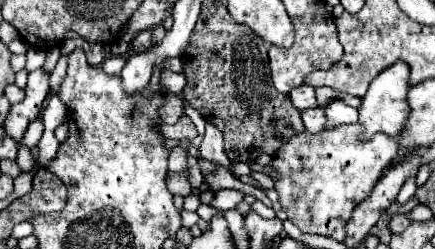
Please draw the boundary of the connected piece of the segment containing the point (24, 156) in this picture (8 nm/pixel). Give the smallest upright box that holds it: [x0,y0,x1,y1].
[16,145,34,173]

